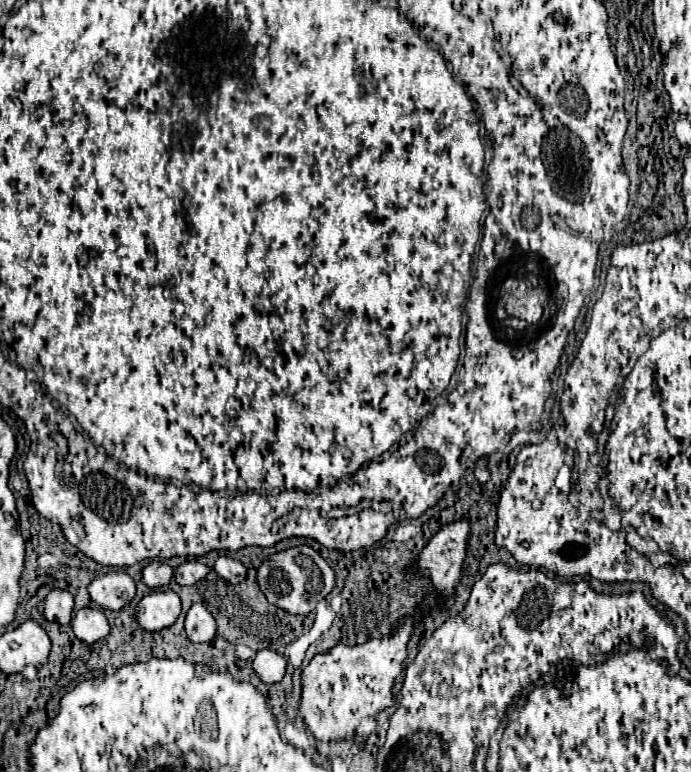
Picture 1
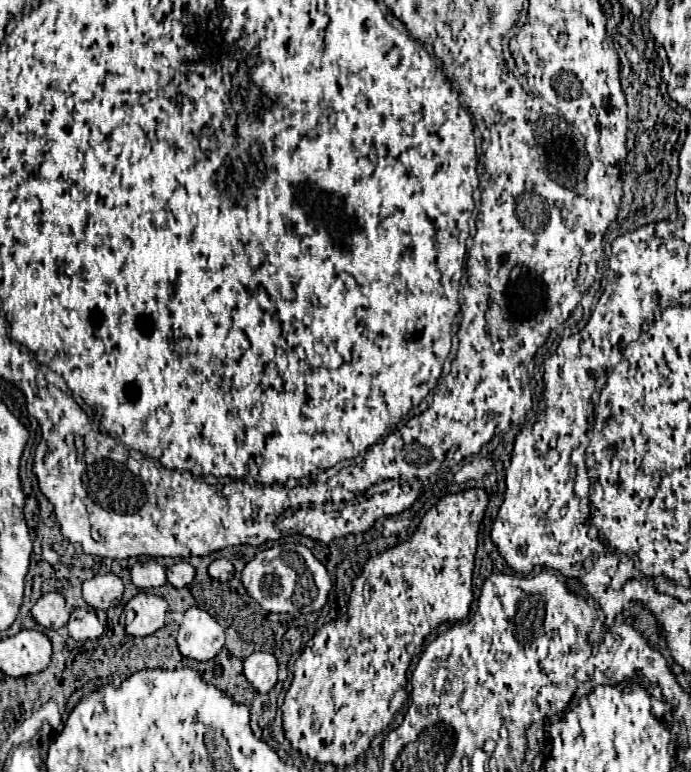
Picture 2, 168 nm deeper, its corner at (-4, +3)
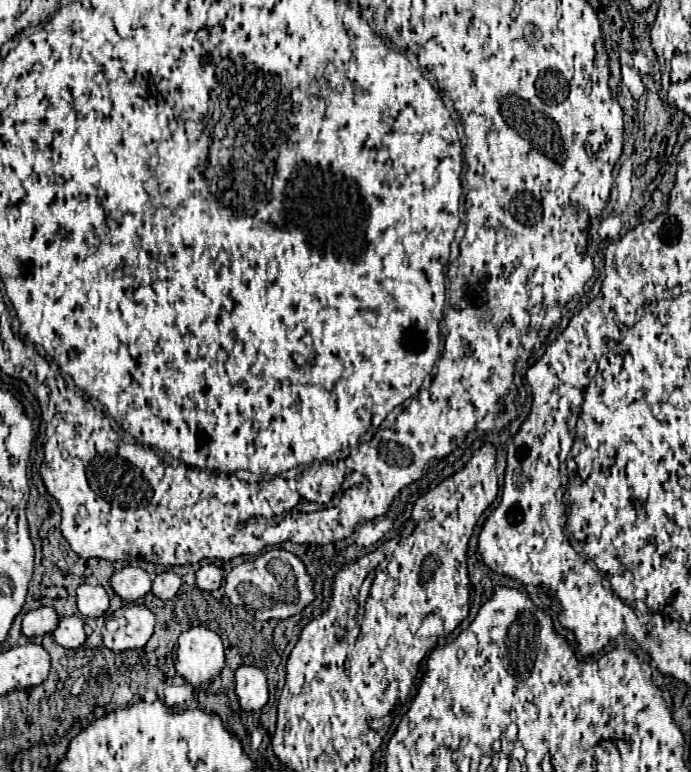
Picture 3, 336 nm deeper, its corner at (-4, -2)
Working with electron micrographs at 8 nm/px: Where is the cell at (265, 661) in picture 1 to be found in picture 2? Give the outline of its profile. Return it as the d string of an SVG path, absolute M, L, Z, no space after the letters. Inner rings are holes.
M253 653L243 661L243 675L259 693L269 693L277 683L277 659L271 653Z

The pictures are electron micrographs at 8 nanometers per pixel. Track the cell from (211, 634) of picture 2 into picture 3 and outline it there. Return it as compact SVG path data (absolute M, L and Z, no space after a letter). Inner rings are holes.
M199 624L181 632L175 650L175 668L191 684L219 676L225 662L223 642L217 632Z

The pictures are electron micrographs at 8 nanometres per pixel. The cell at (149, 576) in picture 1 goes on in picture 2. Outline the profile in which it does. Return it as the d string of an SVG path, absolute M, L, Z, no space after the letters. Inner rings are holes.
M145 559L145 561L137 561L131 567L131 583L137 589L153 589L153 587L161 587L165 585L167 577L165 577L165 567L161 567L159 563L155 563L153 559Z

